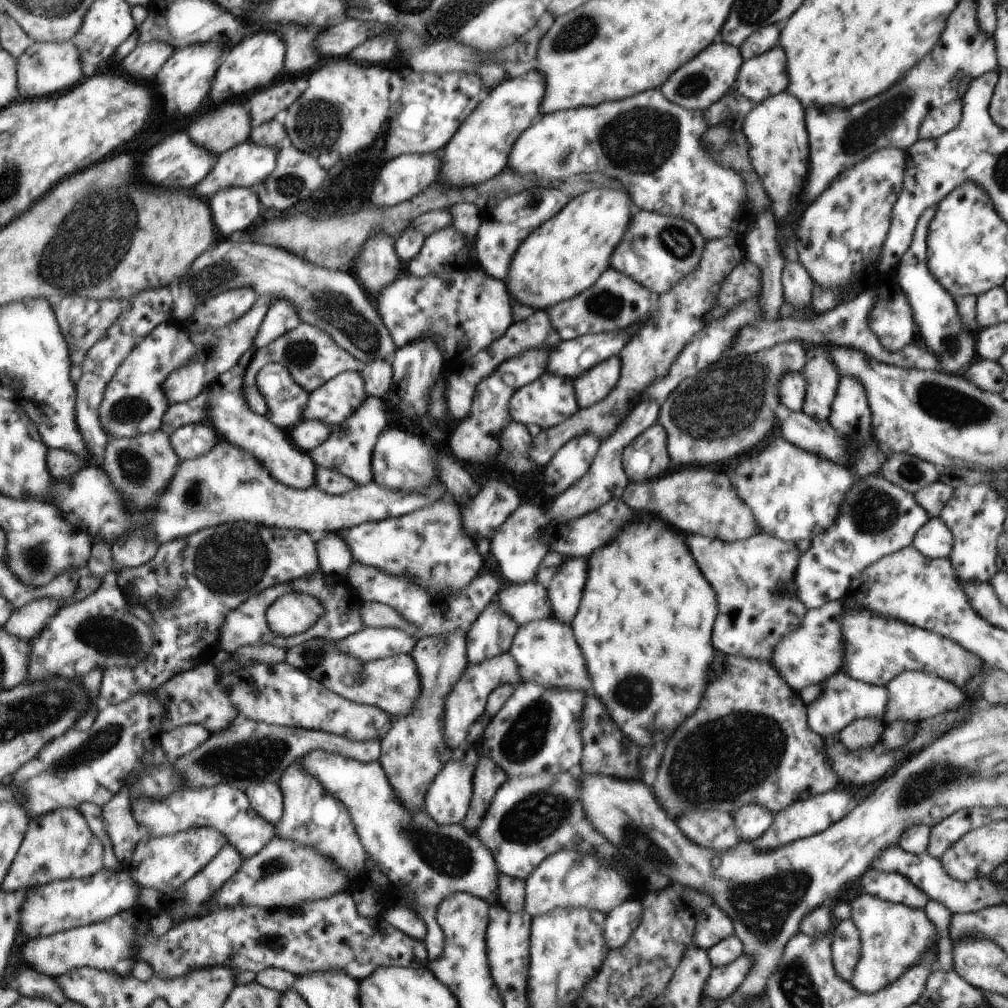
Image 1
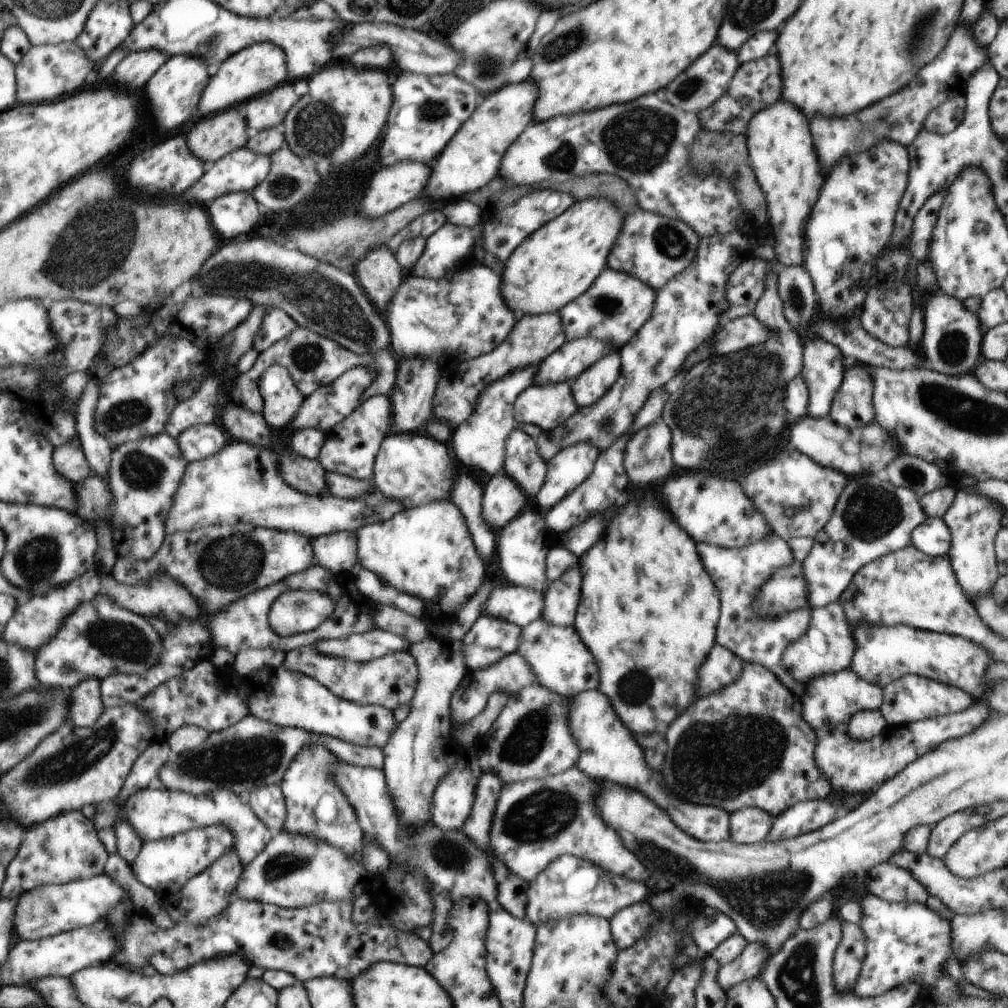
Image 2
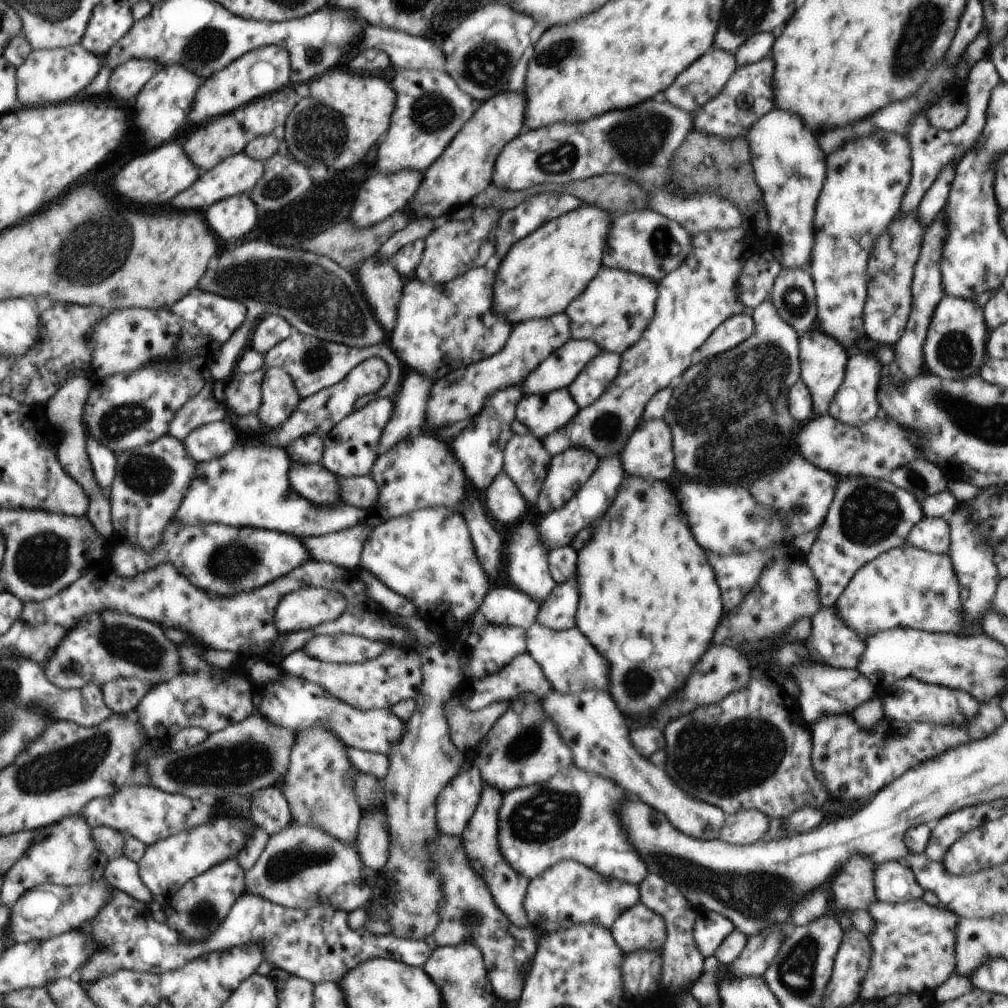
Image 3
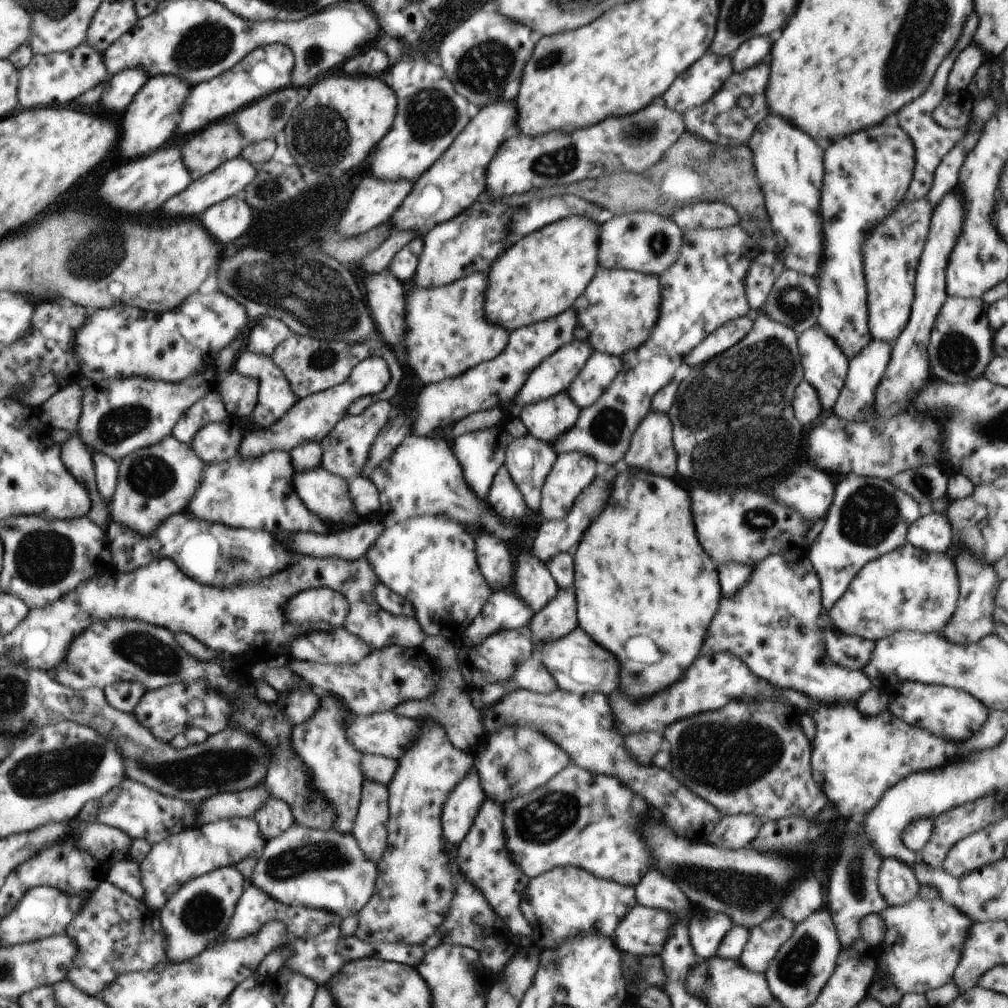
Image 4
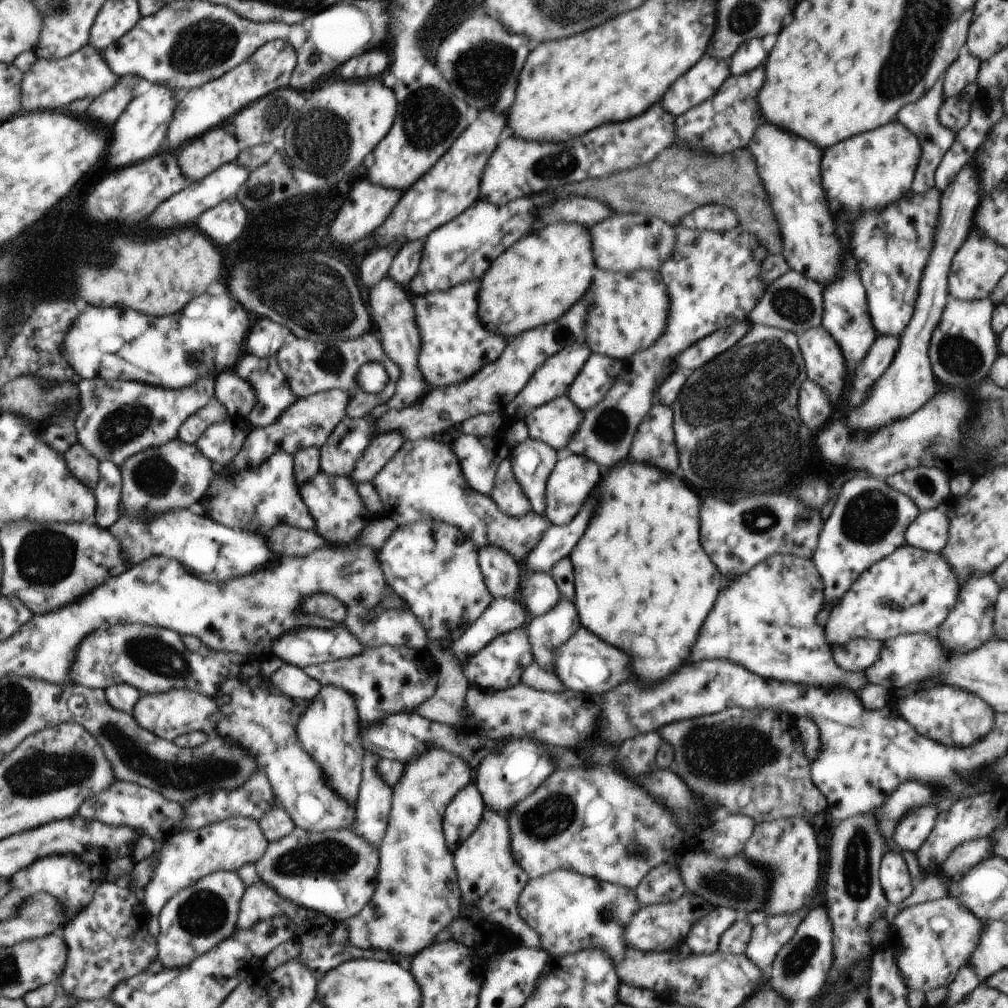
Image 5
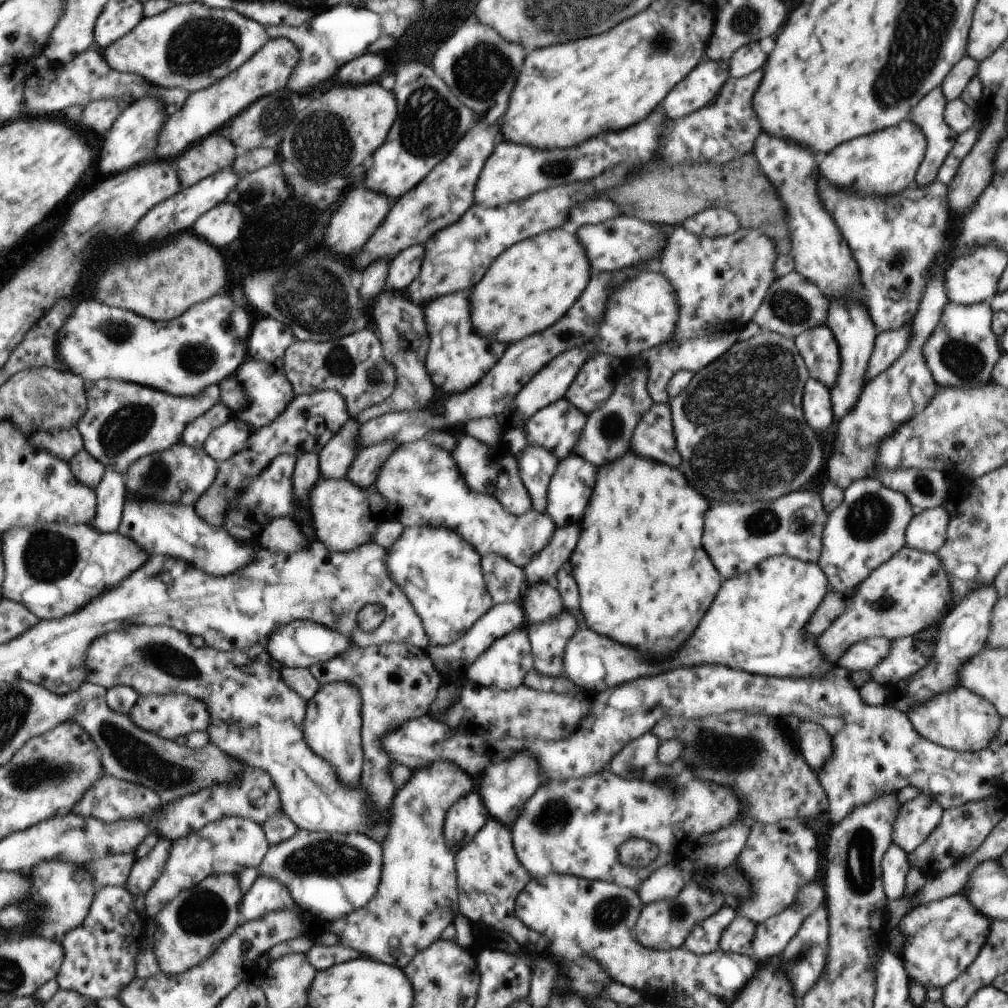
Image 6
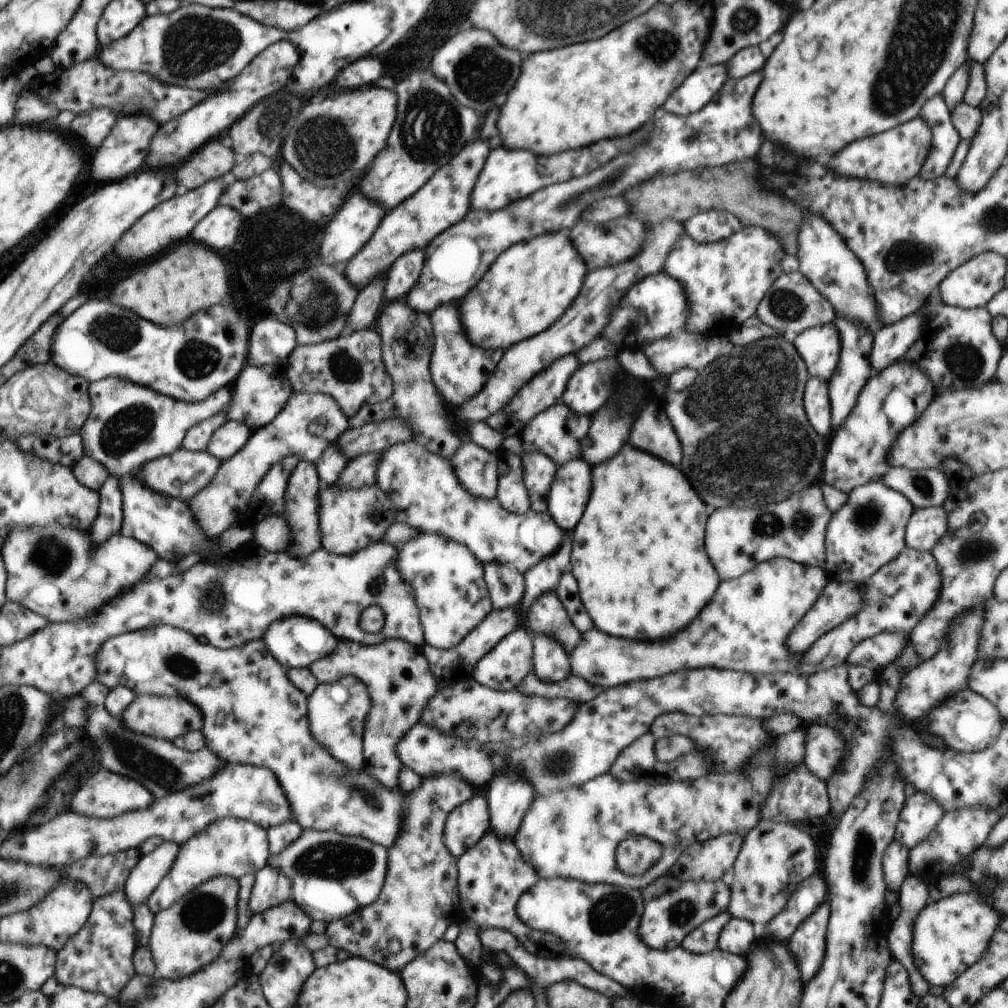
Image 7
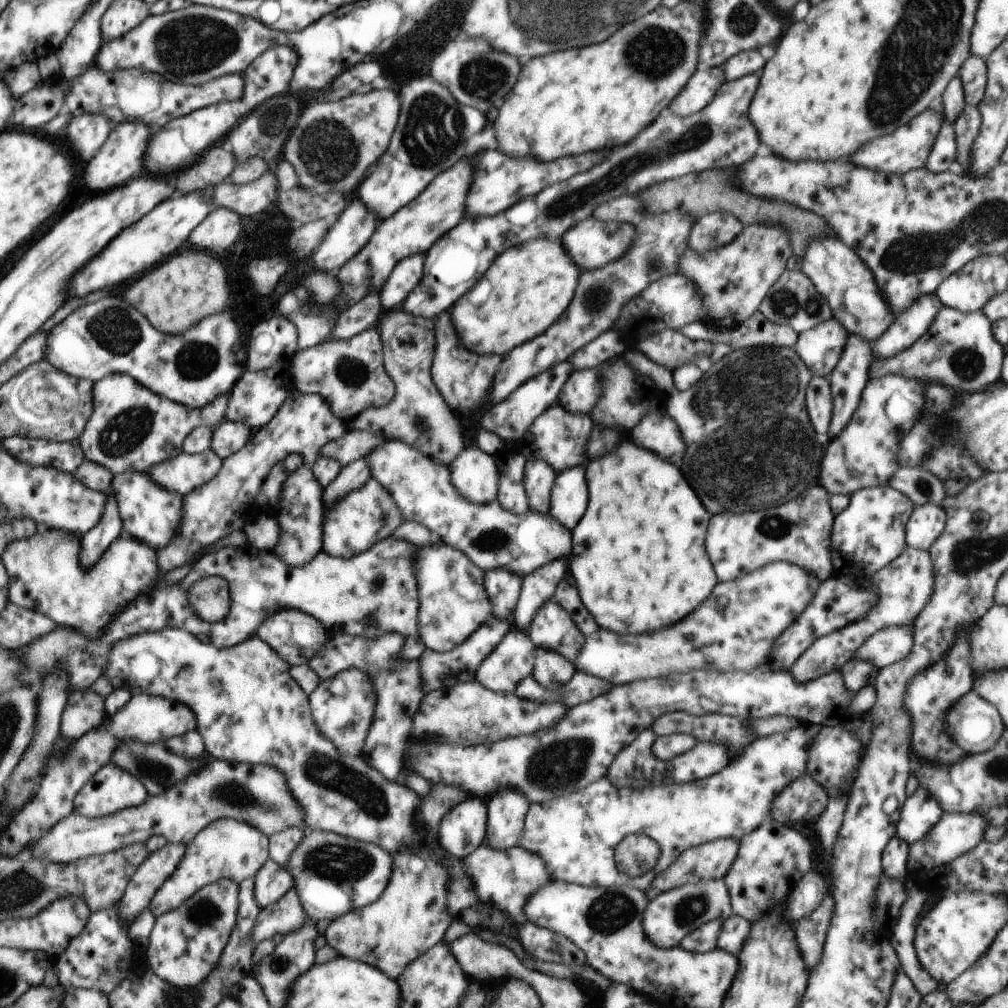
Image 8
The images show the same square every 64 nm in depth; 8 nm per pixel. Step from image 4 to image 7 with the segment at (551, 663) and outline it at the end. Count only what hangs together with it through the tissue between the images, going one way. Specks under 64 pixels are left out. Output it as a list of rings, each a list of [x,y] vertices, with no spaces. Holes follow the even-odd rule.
[[[777,558],[757,564],[738,578],[721,581],[712,600],[706,604],[706,608],[702,608],[702,612],[692,620],[690,626],[686,626],[672,638],[662,638],[656,642],[638,642],[638,640],[614,638],[602,634],[602,631],[596,628],[586,631],[581,636],[581,642],[568,655],[571,674],[581,676],[597,685],[602,684],[605,689],[608,689],[608,686],[628,684],[640,678],[644,680],[644,678],[664,676],[676,671],[704,667],[749,673],[796,672],[803,655],[790,653],[785,640],[794,625],[800,622],[806,611],[817,601],[828,580],[825,570],[807,567],[790,559]]]

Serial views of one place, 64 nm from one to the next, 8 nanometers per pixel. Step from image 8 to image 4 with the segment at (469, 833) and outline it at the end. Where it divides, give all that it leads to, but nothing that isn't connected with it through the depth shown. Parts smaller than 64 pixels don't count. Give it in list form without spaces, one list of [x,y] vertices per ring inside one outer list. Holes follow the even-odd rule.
[[[472,770],[444,804],[441,825],[443,836],[448,840],[447,846],[458,846],[464,840],[464,836],[474,824],[476,814],[480,812],[482,802],[486,799],[487,796],[480,788],[478,774]]]

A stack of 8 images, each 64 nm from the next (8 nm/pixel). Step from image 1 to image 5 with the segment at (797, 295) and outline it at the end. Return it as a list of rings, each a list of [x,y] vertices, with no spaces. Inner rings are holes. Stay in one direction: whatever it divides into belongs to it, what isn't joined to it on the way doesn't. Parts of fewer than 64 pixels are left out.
[[[794,269],[768,284],[764,296],[749,314],[752,325],[766,325],[799,336],[808,329],[820,327],[823,315],[823,286],[815,280],[807,279]]]

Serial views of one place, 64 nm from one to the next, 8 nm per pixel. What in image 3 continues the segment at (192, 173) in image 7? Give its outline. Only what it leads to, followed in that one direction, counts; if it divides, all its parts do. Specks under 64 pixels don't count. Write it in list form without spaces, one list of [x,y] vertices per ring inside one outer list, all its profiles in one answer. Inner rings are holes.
[[[234,113],[222,115],[206,124],[206,128],[198,128],[190,140],[186,140],[185,152],[189,159],[199,168],[201,173],[212,170],[229,156],[237,155],[245,150],[249,141],[249,135],[245,132],[244,126],[236,119]]]

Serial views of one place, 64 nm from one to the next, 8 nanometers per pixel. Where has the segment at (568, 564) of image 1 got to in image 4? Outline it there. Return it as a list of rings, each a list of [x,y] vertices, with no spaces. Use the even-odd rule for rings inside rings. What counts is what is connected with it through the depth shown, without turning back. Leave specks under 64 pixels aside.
[[[574,589],[559,590],[540,612],[534,614],[528,626],[531,629],[533,644],[536,645],[560,640],[578,628]]]

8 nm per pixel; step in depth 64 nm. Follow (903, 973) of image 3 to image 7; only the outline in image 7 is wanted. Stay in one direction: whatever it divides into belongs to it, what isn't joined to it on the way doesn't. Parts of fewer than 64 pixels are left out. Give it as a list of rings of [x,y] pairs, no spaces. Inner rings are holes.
[[[968,891],[954,893],[926,904],[920,911],[913,928],[913,957],[915,965],[923,977],[932,986],[947,987],[952,984],[967,968],[970,968],[986,952],[990,939],[1003,921],[1003,914],[992,908],[986,895]]]

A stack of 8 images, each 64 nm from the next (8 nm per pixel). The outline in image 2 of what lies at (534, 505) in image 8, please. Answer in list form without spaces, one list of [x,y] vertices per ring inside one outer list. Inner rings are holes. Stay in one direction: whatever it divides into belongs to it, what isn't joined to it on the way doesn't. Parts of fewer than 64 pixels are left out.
[[[515,428],[506,439],[503,472],[508,472],[527,498],[534,499],[544,484],[547,464],[539,453],[537,440]]]

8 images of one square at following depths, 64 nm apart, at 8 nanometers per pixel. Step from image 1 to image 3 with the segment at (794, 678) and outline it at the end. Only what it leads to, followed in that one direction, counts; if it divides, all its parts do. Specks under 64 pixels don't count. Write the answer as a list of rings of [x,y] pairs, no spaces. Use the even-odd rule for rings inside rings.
[[[821,607],[811,620],[811,633],[803,642],[811,661],[831,667],[856,669],[866,641],[839,618],[834,607]]]

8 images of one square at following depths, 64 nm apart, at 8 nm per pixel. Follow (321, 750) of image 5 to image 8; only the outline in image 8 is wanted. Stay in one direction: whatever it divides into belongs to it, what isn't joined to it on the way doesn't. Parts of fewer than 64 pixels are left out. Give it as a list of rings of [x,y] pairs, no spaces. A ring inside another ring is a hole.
[[[356,667],[338,672],[332,678],[320,680],[319,685],[309,696],[311,715],[319,731],[333,742],[341,755],[361,754],[367,732],[372,724],[377,694],[371,678]]]

